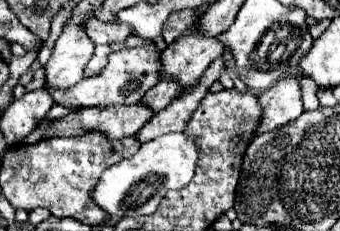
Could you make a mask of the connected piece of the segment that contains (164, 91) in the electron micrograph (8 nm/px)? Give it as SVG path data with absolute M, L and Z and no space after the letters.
M160 80L140 102L142 102L142 106L152 108L152 112L160 112L160 110L164 110L176 96L178 96L178 84L174 84L174 82L170 82L170 80Z

